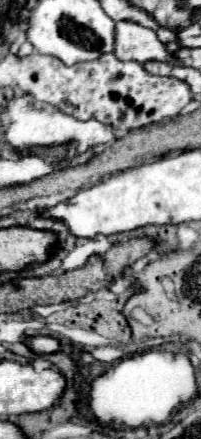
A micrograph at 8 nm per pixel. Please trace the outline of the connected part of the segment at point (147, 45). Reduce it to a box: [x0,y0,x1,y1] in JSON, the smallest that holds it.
[115,21,177,63]

